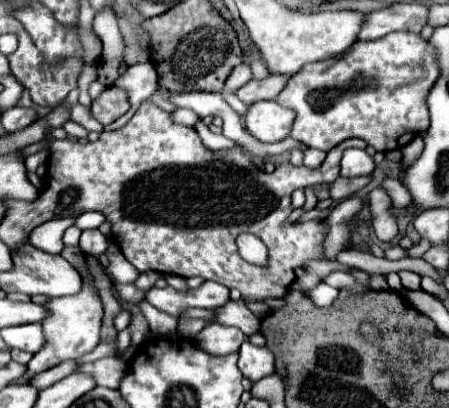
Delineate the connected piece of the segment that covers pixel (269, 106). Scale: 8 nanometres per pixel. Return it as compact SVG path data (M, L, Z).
M258 101L250 105L246 113L246 127L248 131L262 143L278 143L290 135L290 127L294 125L294 111L278 105L276 101Z

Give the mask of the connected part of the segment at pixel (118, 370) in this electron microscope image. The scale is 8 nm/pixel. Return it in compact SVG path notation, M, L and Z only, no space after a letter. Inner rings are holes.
M104 357L94 363L80 365L74 373L86 373L96 381L96 385L106 385L110 389L118 389L118 383L126 373L126 363L118 357Z

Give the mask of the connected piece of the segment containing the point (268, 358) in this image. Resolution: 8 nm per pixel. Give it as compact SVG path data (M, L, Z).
M244 341L238 353L238 369L252 383L274 373L274 355L266 347L256 347L250 341Z

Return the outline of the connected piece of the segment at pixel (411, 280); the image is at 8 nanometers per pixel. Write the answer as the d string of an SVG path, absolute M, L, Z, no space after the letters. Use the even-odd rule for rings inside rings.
M400 271L398 275L402 279L404 289L408 289L408 291L420 291L420 275L410 273L410 271Z

